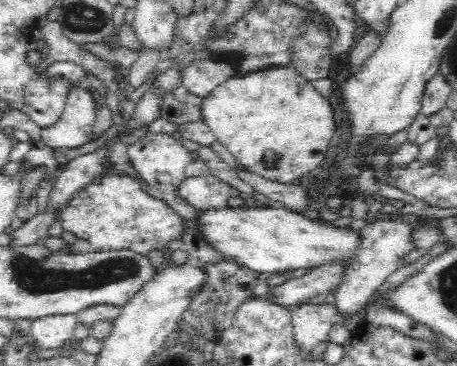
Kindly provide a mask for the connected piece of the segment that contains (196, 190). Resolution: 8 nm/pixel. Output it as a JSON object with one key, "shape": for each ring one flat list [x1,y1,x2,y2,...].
{"shape":[[211,173,205,176,185,178,178,187,178,194,201,213,209,209,229,207,228,199,239,195,239,191,222,182]]}

